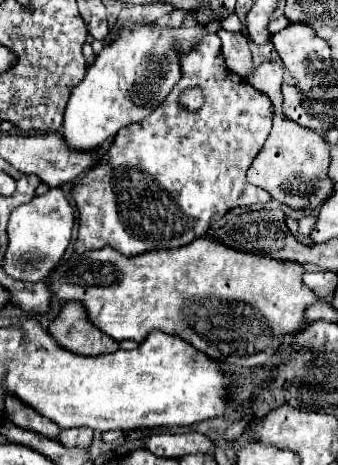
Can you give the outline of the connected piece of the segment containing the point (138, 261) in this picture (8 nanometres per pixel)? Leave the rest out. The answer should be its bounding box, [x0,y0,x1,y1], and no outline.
[49,237,317,367]

